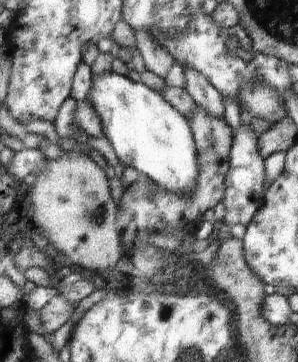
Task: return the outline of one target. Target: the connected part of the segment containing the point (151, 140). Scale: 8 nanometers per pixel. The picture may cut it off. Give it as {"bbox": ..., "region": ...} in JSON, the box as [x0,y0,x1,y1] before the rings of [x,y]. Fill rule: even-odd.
{"bbox":[88,70,199,195],"region":[[[111,70],[104,71],[99,76],[92,75],[88,94],[90,96],[88,102],[98,115],[102,132],[114,149],[118,160],[121,160],[121,164],[135,168],[160,188],[171,190],[179,195],[191,193],[191,190],[195,188],[199,164],[191,126],[185,116],[176,110],[176,107],[166,102],[160,93],[150,89],[142,81],[136,82]]]}

